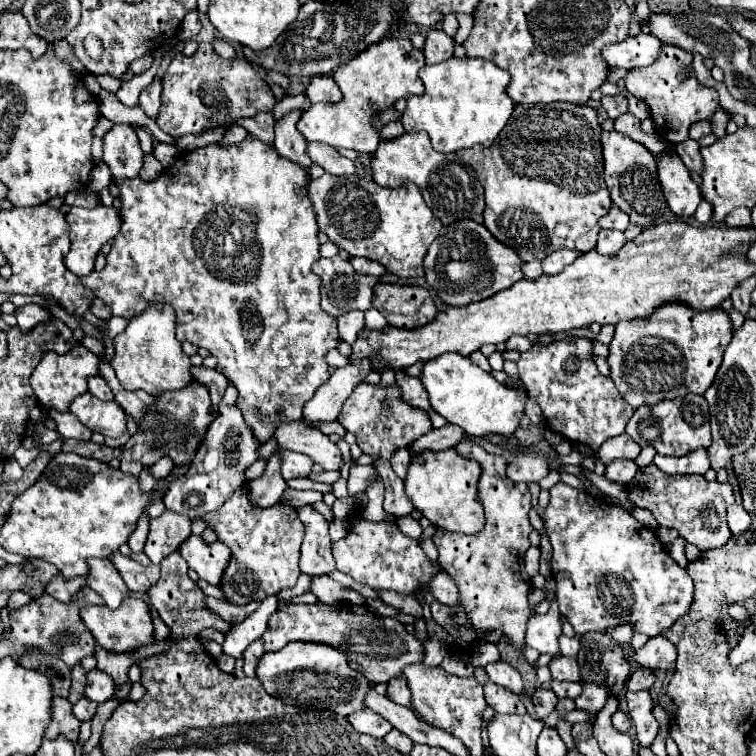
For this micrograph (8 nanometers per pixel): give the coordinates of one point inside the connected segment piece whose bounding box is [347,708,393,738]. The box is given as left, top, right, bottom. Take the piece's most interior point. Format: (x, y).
(367, 722)

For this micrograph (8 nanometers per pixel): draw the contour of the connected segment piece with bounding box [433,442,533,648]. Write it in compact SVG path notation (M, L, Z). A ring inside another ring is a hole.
M461 442L455 446L465 458L473 458L481 466L479 478L479 500L485 508L485 528L475 535L437 530L433 542L439 550L439 564L453 578L459 588L459 602L475 628L501 630L513 648L525 646L525 624L533 610L529 608L527 594L531 590L529 576L523 566L525 552L529 548L529 510L531 492L527 484L513 482L507 478L507 460L501 454L489 454L473 442Z

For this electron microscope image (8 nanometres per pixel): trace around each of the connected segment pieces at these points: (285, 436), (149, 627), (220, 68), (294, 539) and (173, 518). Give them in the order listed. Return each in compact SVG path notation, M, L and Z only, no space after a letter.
M303 422L281 424L275 436L277 436L279 448L307 454L309 458L313 458L315 464L323 466L323 470L341 470L345 464L339 452L339 446L333 444L319 430L305 426Z
M135 596L127 598L117 610L111 610L107 606L85 606L81 610L81 618L85 620L85 626L95 636L97 644L113 654L123 654L123 652L129 652L137 646L145 646L145 644L155 642L151 610L141 598L135 598Z
M199 44L193 56L177 54L161 78L161 108L157 124L173 138L203 134L215 128L231 128L241 118L253 118L275 108L275 96L259 72L241 56L223 60L211 44Z
M245 484L245 488L239 488L229 500L225 500L225 504L217 512L207 512L207 516L203 516L201 520L205 520L205 524L211 530L215 530L219 540L231 548L231 562L221 580L221 590L227 594L231 604L243 606L243 604L249 604L251 600L261 602L267 596L273 596L283 588L295 586L295 582L301 574L299 572L299 548L303 542L305 528L293 506L289 506L285 502L277 502L275 506L269 506L269 508L257 508L249 500L249 486Z
M165 510L159 518L151 518L145 554L153 564L175 552L191 536L191 520L187 516Z

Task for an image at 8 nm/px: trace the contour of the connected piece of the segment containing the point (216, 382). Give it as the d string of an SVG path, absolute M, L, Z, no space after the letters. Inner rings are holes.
M199 366L199 368L193 368L193 378L205 386L211 386L211 406L213 406L213 412L217 412L217 404L221 402L227 388L225 376L221 376L221 372L217 370Z

